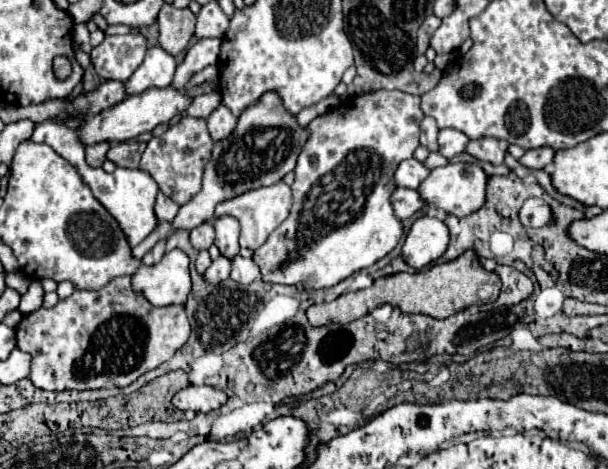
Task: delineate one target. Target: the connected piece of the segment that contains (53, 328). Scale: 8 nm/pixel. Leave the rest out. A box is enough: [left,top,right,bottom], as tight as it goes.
[17,277,189,391]

